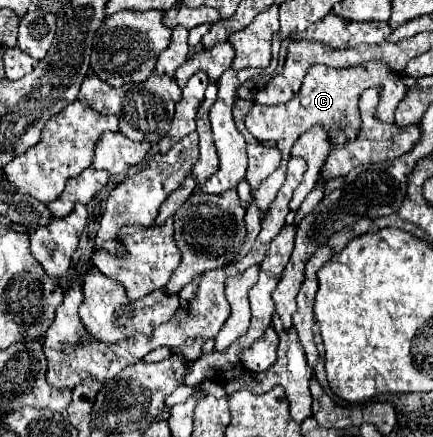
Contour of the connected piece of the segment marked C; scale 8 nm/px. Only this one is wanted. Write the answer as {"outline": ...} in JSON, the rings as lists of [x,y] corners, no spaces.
{"outline":[[[361,64],[359,68],[327,68],[327,66],[313,66],[305,80],[301,90],[293,96],[293,100],[285,102],[285,104],[277,104],[277,106],[259,106],[253,104],[253,108],[249,110],[249,114],[245,117],[245,127],[255,138],[271,138],[275,140],[277,148],[283,152],[283,160],[281,166],[265,180],[261,182],[261,186],[257,190],[251,192],[251,200],[249,204],[255,202],[255,206],[261,210],[261,214],[269,212],[269,206],[273,202],[273,198],[277,196],[279,188],[283,186],[285,180],[285,172],[287,172],[287,160],[289,160],[289,150],[295,144],[295,140],[307,132],[311,126],[321,124],[323,130],[329,134],[329,142],[331,144],[347,144],[353,142],[357,138],[357,132],[361,130],[361,114],[359,114],[359,96],[363,90],[371,88],[371,86],[381,86],[385,90],[391,88],[391,106],[397,108],[397,102],[403,100],[405,96],[405,86],[401,84],[401,80],[397,80],[389,68],[385,68],[385,64]]]}

